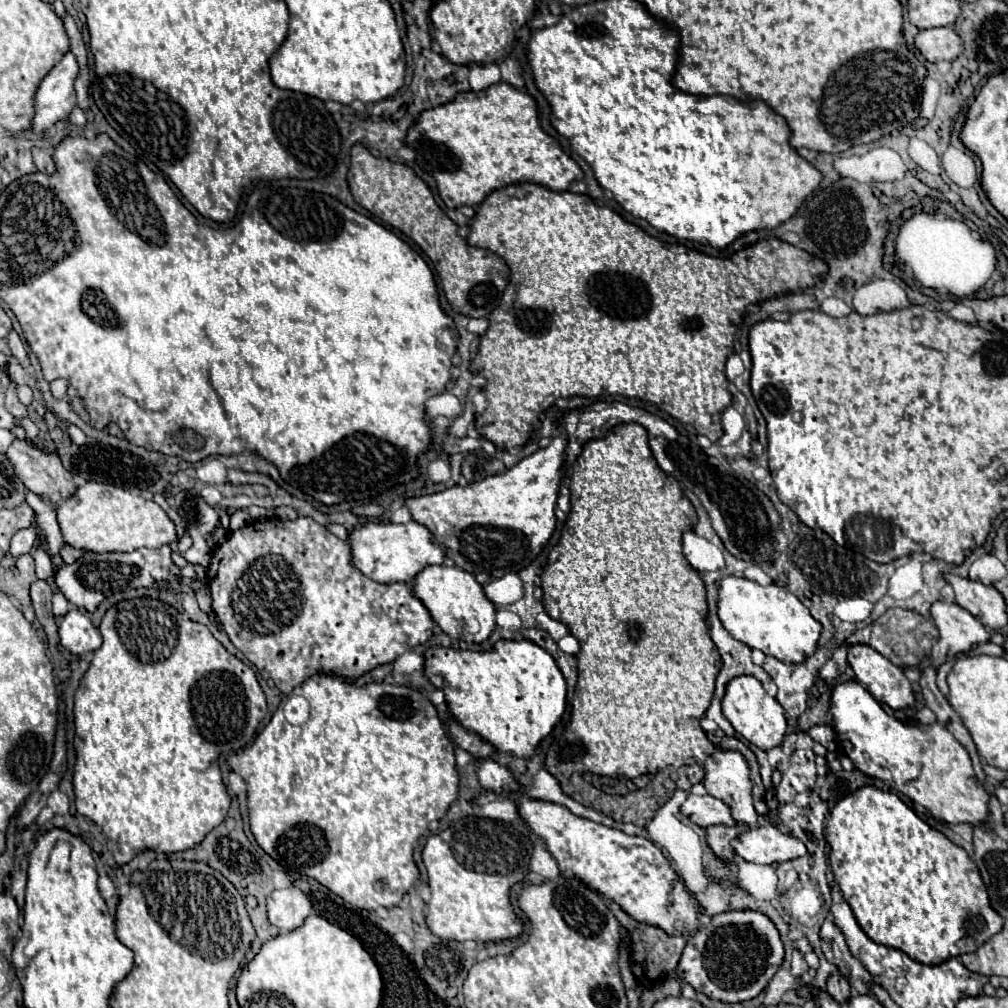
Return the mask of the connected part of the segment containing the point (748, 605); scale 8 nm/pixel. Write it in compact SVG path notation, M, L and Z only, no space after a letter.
M737 576L717 580L717 616L735 640L789 664L803 662L811 656L817 648L821 632L821 624L785 586L761 586L753 580Z

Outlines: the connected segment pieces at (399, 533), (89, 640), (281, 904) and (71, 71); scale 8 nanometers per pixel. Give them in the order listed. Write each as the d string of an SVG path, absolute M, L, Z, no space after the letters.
M367 520L361 526L349 530L347 542L351 546L351 564L355 570L365 574L375 582L411 582L413 576L429 564L441 564L445 560L443 546L435 540L435 536L417 522L407 524L393 524L393 522L379 522Z
M71 606L69 612L59 620L59 640L61 646L73 656L79 656L83 652L95 652L101 646L99 630L75 606Z
M295 886L273 890L267 898L269 922L279 928L279 932L289 932L299 928L311 912L309 898Z
M71 52L63 56L63 60L51 68L51 72L41 80L35 92L35 114L31 128L35 134L43 134L43 130L51 128L57 120L65 120L75 108L75 88L73 82L77 78L77 60Z

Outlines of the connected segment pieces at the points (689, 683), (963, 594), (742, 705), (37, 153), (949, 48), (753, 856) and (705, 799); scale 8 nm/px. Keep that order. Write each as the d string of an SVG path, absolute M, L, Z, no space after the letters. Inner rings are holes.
M633 422L617 424L603 438L587 440L583 444L583 450L581 450L581 454L575 460L573 470L571 470L569 490L571 490L571 512L567 516L559 544L549 552L547 566L545 566L543 576L541 576L541 588L543 588L545 612L555 620L565 622L569 632L581 644L581 650L575 656L577 664L579 664L579 676L577 676L577 686L575 686L575 698L571 702L571 724L565 728L561 740L555 740L549 746L549 750L545 754L545 768L559 780L561 788L565 788L565 794L571 796L573 800L581 802L583 806L589 806L597 812L603 812L621 824L629 822L635 826L647 826L647 822L651 822L655 812L661 808L661 806L655 806L657 788L659 788L657 778L669 778L671 786L675 786L675 790L689 792L693 784L703 780L703 762L713 752L713 744L707 740L705 732L701 730L699 720L705 716L705 710L711 702L711 690L715 690L715 674L719 672L719 654L717 654L715 644L709 638L709 630L705 626L707 602L705 602L703 580L701 580L699 572L685 560L685 556L681 552L681 536L683 536L683 532L687 532L689 528L695 526L697 516L695 516L695 508L683 496L679 482L675 478L671 478L671 474L663 474L663 470L659 470L659 466L649 450L647 432L643 430L643 426L633 424ZM581 772L593 772L599 776L611 776L611 778L623 778L623 780L631 780L631 778L637 778L641 774L657 774L657 778L653 776L649 786L645 786L637 792L631 792L627 796L609 796L609 794L593 788L589 782L585 782L579 776Z
M943 574L943 578L953 586L955 602L973 614L983 626L993 630L1007 626L1005 600L993 586L985 586L979 580L969 580L953 574Z
M745 674L745 676L737 676L737 678L729 680L725 686L725 696L721 700L721 708L723 708L723 716L731 722L731 726L753 746L767 750L767 748L775 748L783 742L785 732L787 732L785 710L779 706L779 702L773 696L769 696L763 690L763 686L757 678Z
M33 148L33 162L35 162L39 172L45 172L45 174L53 174L55 172L55 164L53 164L51 156L41 148Z
M951 26L921 30L915 36L915 48L929 62L941 62L941 60L951 62L963 50L963 46L959 42L959 36L955 34L955 30Z
M773 824L751 828L739 834L731 842L731 848L737 856L751 864L779 864L799 858L807 852L799 840L779 832L779 828Z
M689 794L681 806L681 812L685 816L689 816L701 828L709 828L709 826L717 826L717 824L737 826L737 822L733 820L733 816L729 812L729 806L711 794L707 794L707 796Z

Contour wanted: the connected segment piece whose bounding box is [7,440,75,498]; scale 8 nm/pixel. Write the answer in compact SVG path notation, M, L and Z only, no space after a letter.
M13 440L7 448L7 458L15 468L15 476L35 494L51 496L53 492L59 492L63 498L69 498L75 490L75 484L69 480L69 472L61 466L61 460L29 446L25 440Z

